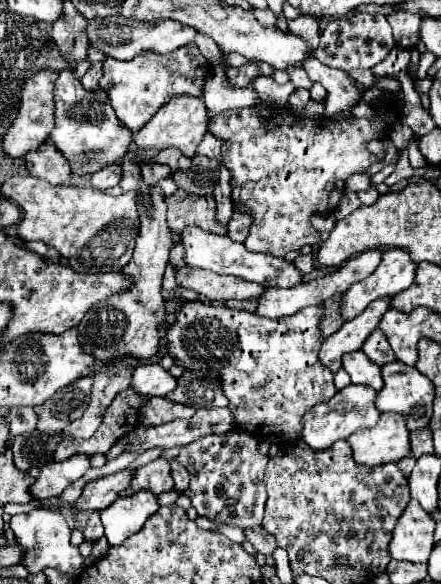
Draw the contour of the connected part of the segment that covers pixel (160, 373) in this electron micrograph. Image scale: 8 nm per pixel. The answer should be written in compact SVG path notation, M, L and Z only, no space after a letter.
M144 363L134 369L132 387L142 395L164 397L170 391L174 391L176 385L178 379L158 363Z

